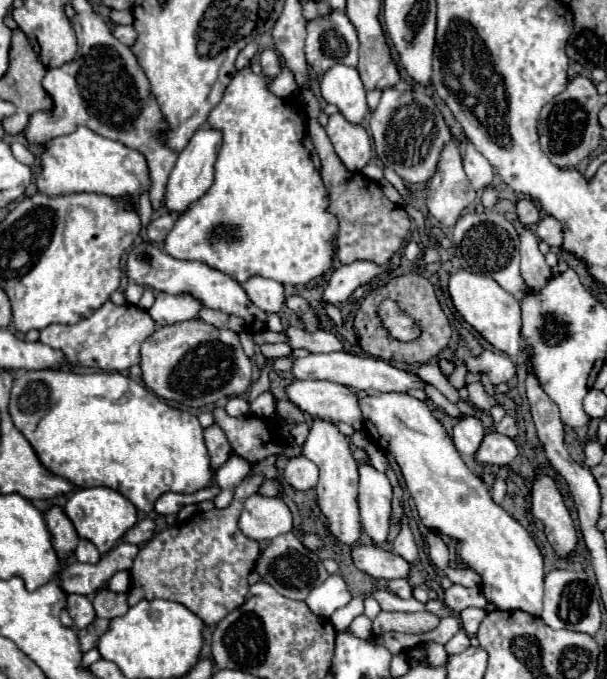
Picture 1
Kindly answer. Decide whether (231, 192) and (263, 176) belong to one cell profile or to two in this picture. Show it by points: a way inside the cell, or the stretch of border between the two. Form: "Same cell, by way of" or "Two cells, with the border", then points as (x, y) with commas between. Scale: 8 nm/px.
Same cell, by way of (247, 182)

